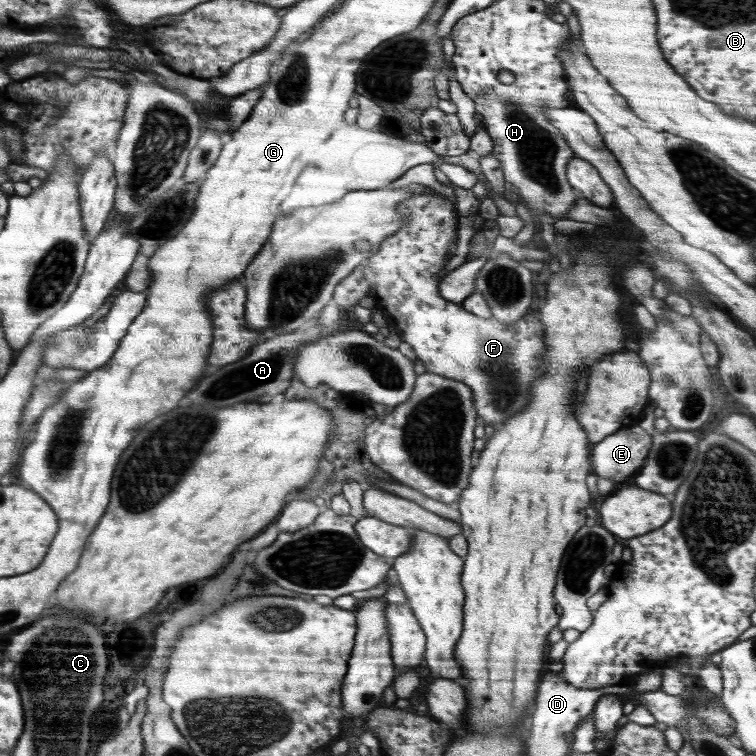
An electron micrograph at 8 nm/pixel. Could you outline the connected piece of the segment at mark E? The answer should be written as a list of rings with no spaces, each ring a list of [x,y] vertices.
[[[639,425],[616,431],[592,448],[592,472],[616,482],[634,478],[634,472],[645,463],[650,447],[651,436]]]

